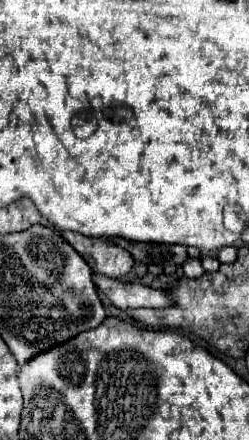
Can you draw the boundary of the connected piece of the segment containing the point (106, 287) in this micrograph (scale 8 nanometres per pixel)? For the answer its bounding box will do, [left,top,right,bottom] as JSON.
[93,273,171,309]

